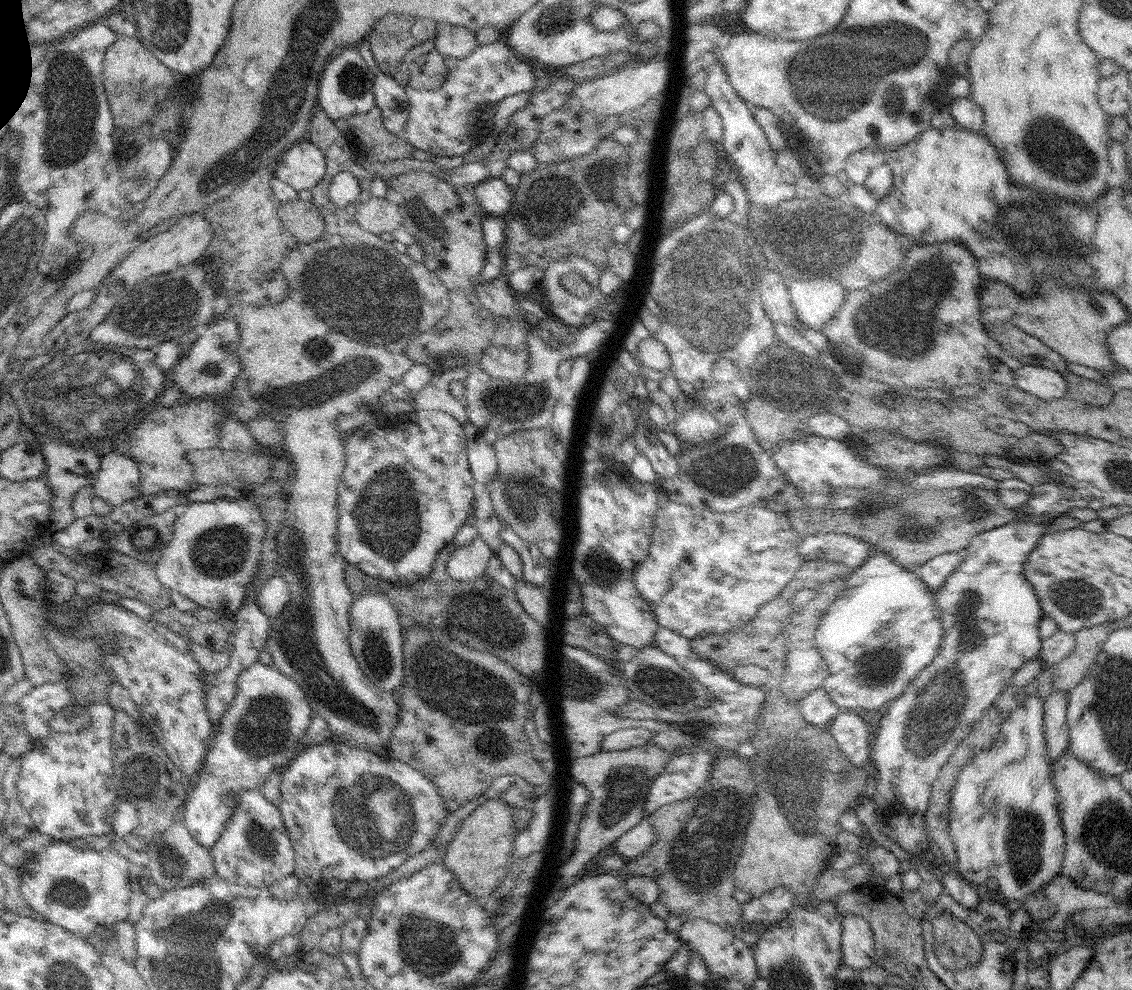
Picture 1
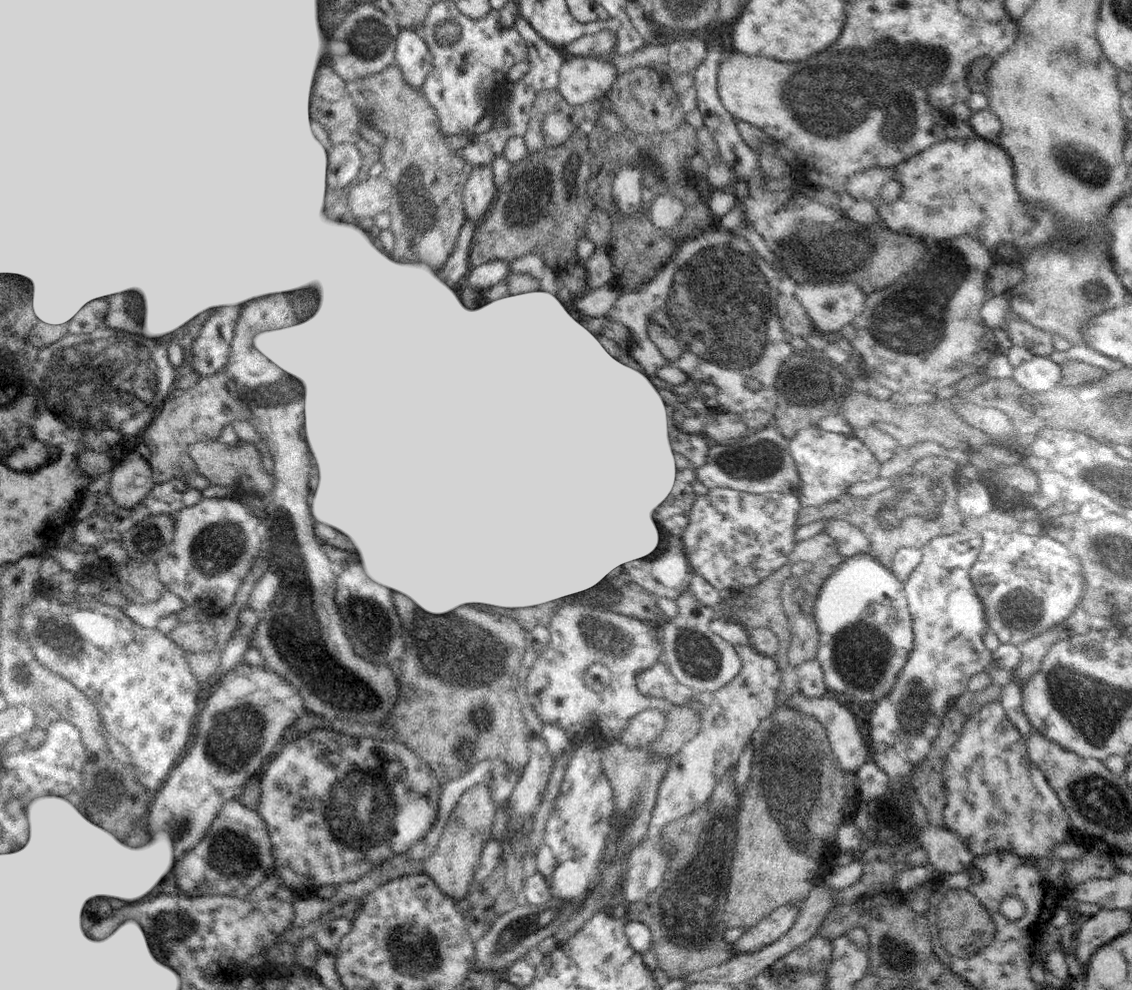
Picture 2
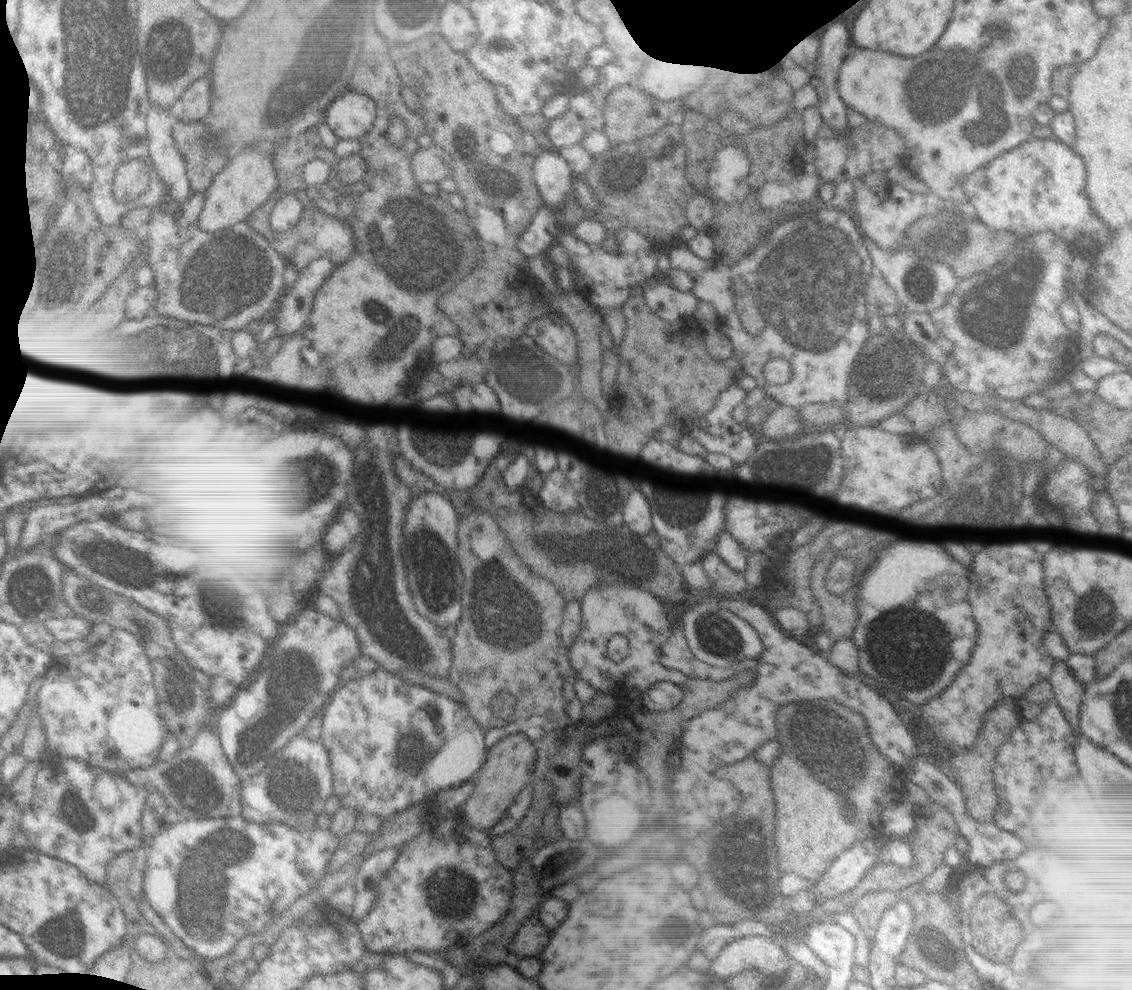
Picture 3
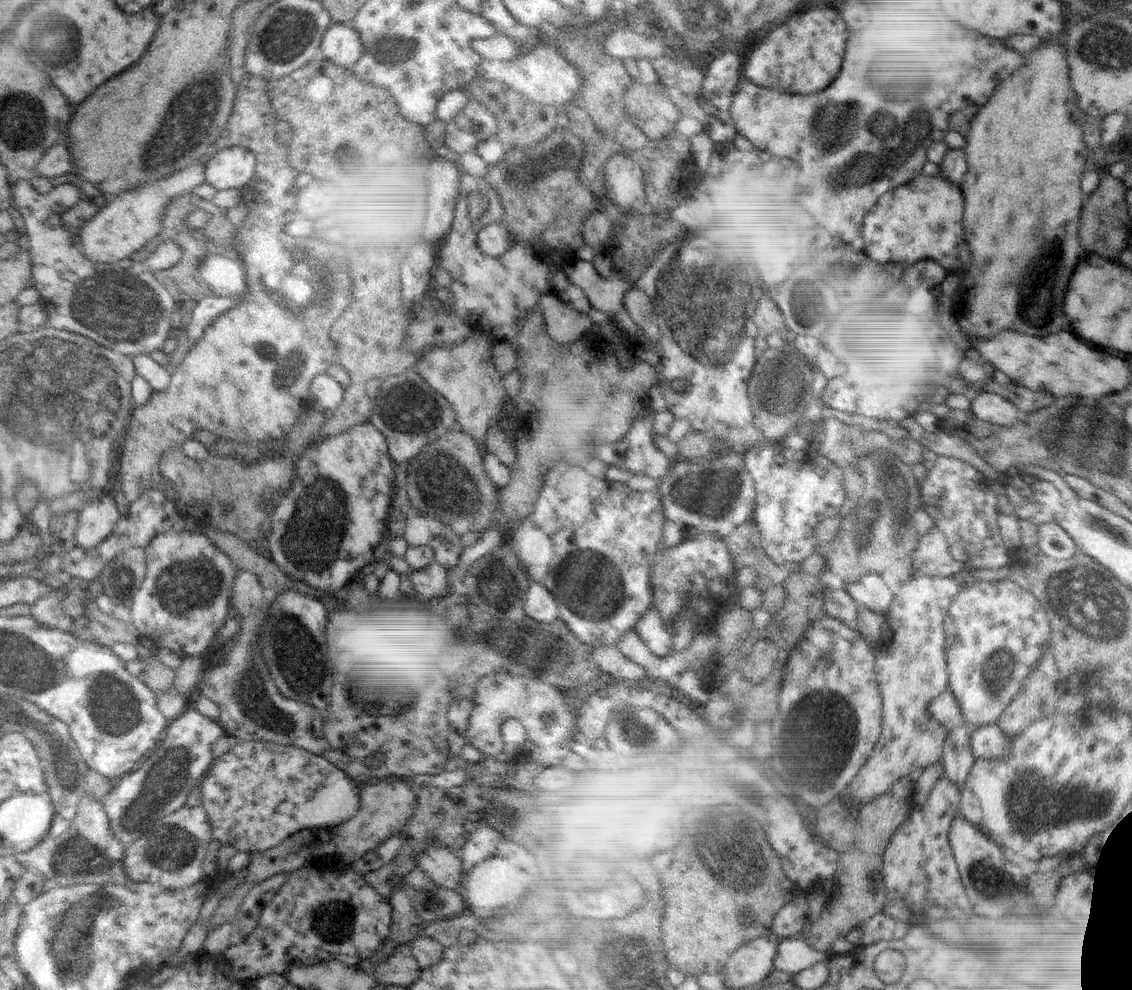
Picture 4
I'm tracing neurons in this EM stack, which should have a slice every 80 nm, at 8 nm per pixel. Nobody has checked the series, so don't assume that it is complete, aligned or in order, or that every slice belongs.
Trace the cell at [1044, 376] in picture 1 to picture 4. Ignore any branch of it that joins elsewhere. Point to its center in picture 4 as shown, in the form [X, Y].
[995, 410]

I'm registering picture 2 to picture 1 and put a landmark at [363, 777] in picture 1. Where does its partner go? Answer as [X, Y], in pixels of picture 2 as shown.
[353, 766]

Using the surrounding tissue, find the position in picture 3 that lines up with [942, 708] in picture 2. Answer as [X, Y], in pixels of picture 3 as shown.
[998, 712]

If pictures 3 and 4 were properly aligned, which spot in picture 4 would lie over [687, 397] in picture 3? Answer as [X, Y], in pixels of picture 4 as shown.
[600, 420]

